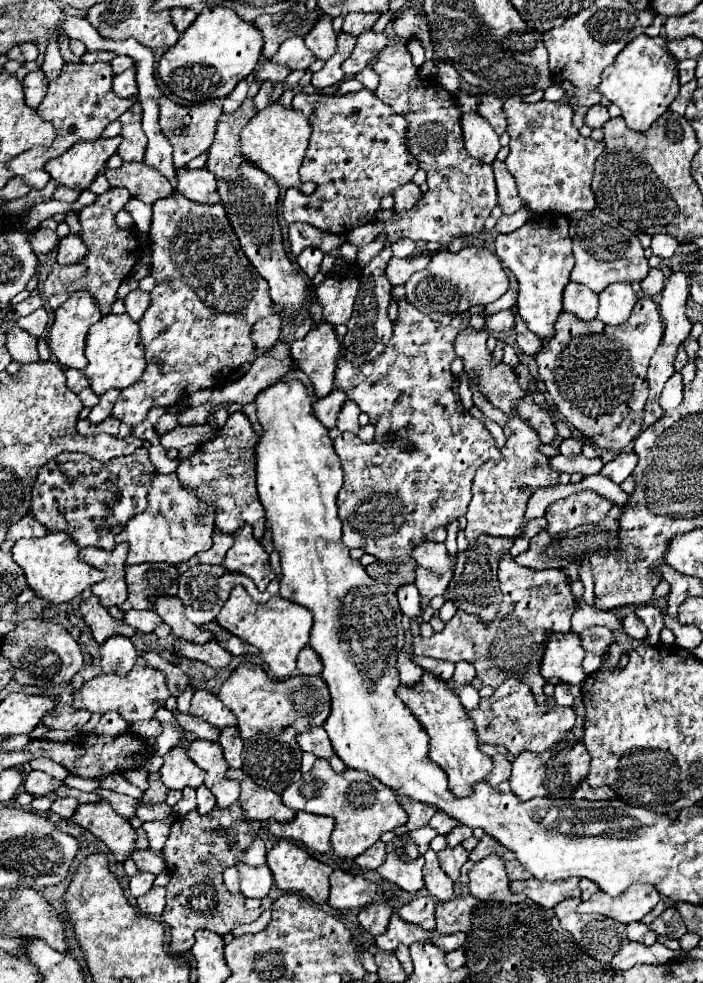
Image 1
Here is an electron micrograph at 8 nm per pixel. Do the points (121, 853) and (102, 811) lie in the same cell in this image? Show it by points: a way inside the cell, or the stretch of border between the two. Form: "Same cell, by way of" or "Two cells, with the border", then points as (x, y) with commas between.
Same cell, by way of (120, 850)

